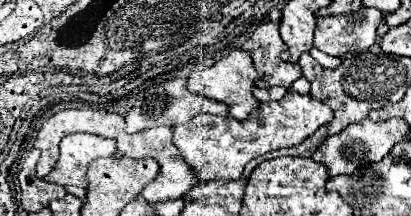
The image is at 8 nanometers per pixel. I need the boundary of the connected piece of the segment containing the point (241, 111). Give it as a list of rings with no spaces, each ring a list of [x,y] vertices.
[[[233,50],[229,56],[221,58],[219,62],[215,62],[213,66],[205,68],[205,66],[197,66],[189,80],[187,80],[187,88],[195,94],[203,94],[207,98],[213,98],[213,100],[219,100],[219,102],[225,102],[229,106],[229,116],[235,118],[235,120],[245,120],[249,116],[251,110],[257,110],[259,108],[259,102],[253,98],[251,90],[255,86],[255,80],[257,80],[257,72],[253,68],[253,62],[251,62],[251,56],[245,52],[245,50]]]

